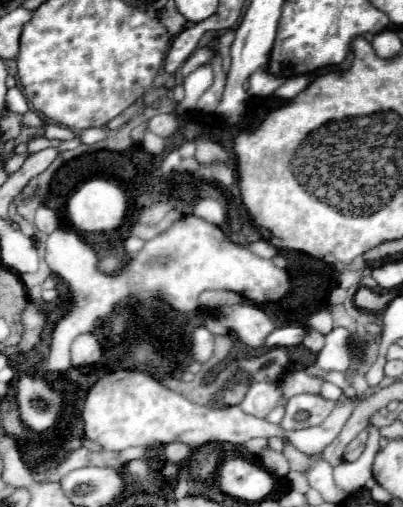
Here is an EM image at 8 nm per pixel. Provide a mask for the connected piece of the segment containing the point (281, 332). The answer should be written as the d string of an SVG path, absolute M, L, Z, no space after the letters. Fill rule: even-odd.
M292 324L292 326L282 326L282 328L276 328L274 332L268 334L266 338L266 346L268 348L274 348L274 346L284 346L284 348L290 348L290 346L298 346L304 338L306 330L298 324Z

